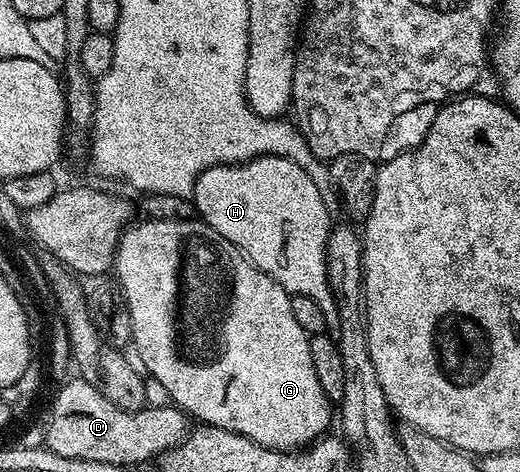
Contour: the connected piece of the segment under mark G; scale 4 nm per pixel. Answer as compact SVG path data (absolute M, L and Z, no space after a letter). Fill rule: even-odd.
M143 218L140 224L132 223L119 237L119 246L115 250L113 276L121 289L121 300L131 311L130 343L141 354L142 361L148 367L149 375L161 382L168 391L170 399L187 413L188 417L203 424L212 424L215 428L224 428L241 434L266 448L275 448L278 452L302 450L320 439L333 424L333 404L327 399L321 382L317 382L317 370L313 370L313 358L309 358L309 333L301 330L291 316L291 296L272 276L266 276L260 268L254 268L251 261L237 250L221 234L204 224L202 220L155 220Z

